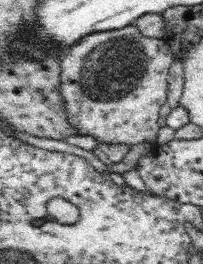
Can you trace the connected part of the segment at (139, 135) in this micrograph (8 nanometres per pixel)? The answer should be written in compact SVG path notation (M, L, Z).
M134 23L123 29L89 33L75 41L61 57L60 92L71 125L81 135L92 135L97 143L152 143L157 145L159 111L167 97L169 69L175 60L163 39L145 37Z

